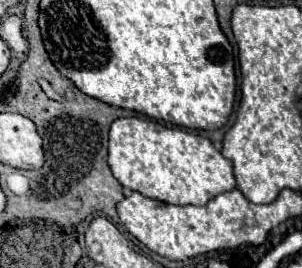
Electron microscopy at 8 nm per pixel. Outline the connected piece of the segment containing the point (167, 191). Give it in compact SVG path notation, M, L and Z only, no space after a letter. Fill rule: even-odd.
M122 117L112 123L108 133L108 165L112 175L118 179L122 187L172 205L206 205L212 197L224 191L232 191L236 187L232 161L224 159L224 155L214 149L210 139L182 131L178 127L160 125L158 121L152 119Z

